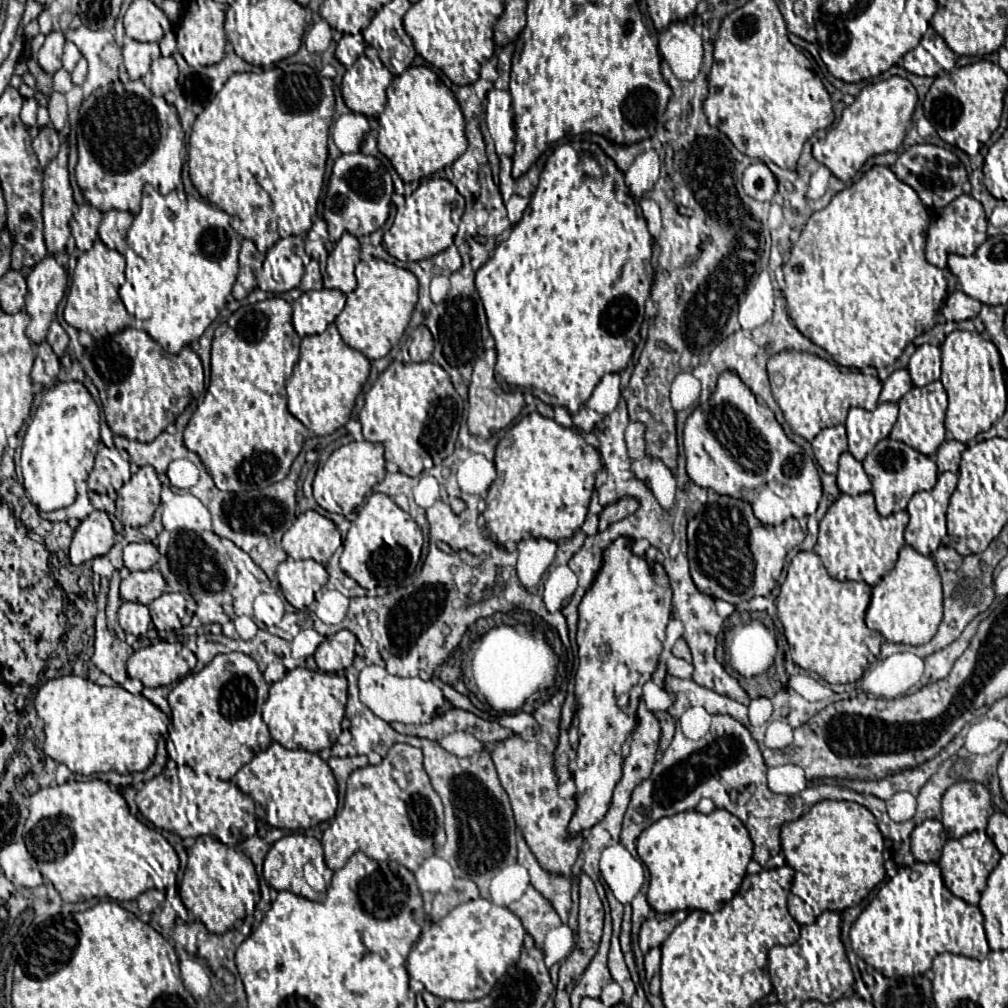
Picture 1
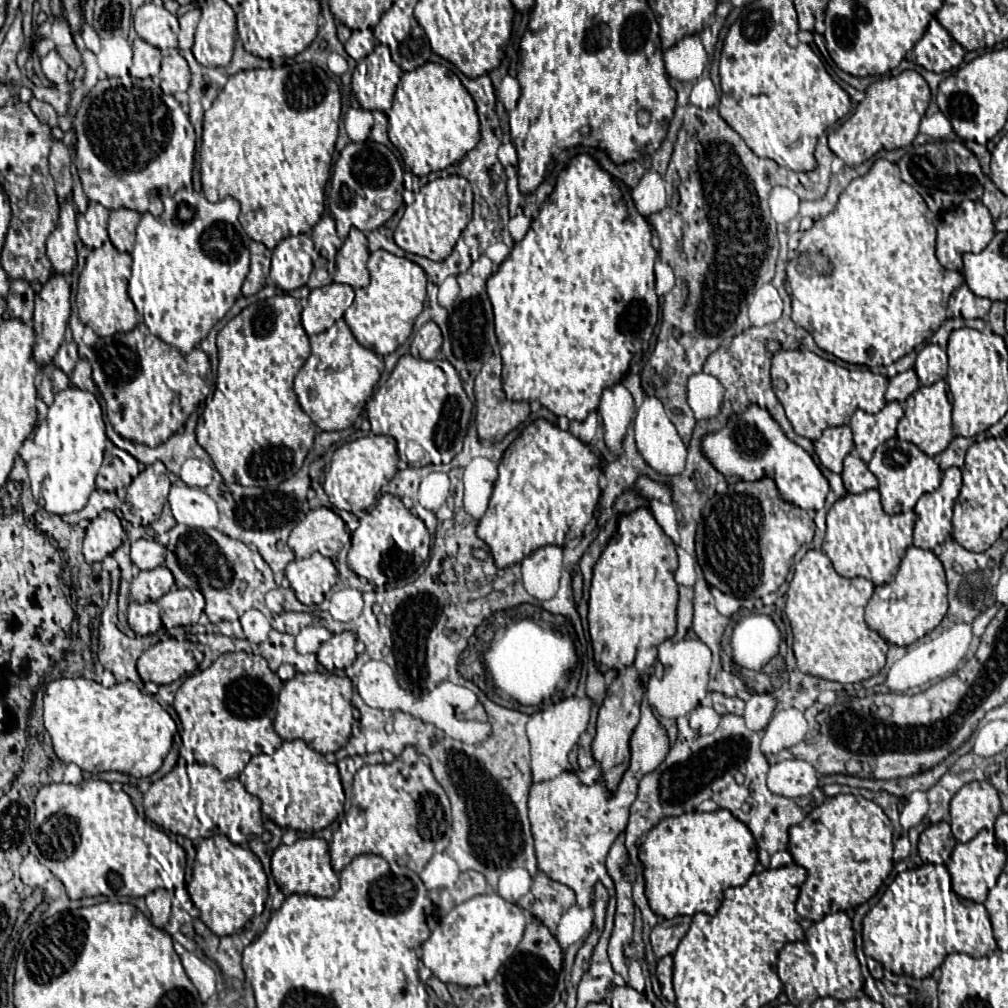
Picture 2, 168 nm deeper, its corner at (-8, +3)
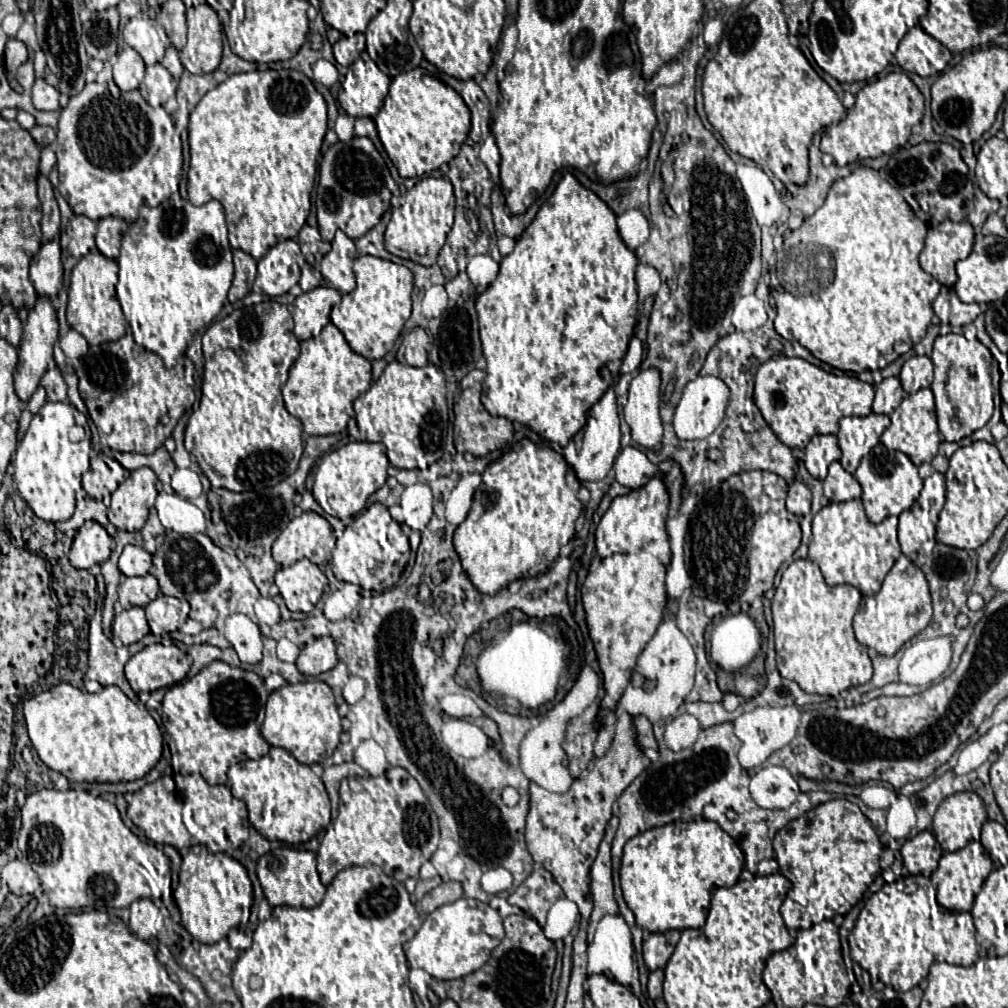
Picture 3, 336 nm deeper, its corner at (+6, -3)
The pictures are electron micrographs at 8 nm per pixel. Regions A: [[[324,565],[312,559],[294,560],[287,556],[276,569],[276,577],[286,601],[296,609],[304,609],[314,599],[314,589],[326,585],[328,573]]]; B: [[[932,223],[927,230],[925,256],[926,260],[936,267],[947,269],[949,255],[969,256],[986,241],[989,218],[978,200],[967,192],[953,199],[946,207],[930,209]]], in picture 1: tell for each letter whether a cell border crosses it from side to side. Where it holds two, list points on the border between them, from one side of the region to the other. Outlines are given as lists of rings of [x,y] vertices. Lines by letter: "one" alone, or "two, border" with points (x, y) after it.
A: one
B: one

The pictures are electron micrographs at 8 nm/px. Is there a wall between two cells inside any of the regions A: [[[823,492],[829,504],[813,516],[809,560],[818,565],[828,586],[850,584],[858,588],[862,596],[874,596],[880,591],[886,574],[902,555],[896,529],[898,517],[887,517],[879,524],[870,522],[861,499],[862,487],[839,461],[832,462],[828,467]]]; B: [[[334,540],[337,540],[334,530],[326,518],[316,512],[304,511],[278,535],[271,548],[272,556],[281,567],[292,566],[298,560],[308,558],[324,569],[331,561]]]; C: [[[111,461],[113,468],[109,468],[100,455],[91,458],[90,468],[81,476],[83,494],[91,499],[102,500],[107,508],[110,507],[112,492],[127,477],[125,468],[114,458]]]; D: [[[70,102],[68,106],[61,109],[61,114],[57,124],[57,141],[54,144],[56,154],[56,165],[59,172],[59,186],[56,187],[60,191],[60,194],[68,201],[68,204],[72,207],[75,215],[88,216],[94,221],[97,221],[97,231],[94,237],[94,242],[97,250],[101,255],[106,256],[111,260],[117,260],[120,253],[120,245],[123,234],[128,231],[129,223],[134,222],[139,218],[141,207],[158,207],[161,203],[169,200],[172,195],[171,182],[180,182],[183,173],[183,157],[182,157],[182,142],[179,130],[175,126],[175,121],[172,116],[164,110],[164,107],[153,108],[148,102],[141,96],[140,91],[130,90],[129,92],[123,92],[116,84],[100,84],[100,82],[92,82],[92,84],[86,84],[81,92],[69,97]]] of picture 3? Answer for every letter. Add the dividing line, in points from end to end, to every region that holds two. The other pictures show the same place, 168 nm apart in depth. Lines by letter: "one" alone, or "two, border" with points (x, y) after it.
A: two, border (860, 499), (847, 499), (845, 501), (832, 501), (829, 503)
B: one
C: one
D: two, border (97, 221), (102, 217), (114, 216), (121, 217), (128, 223)

